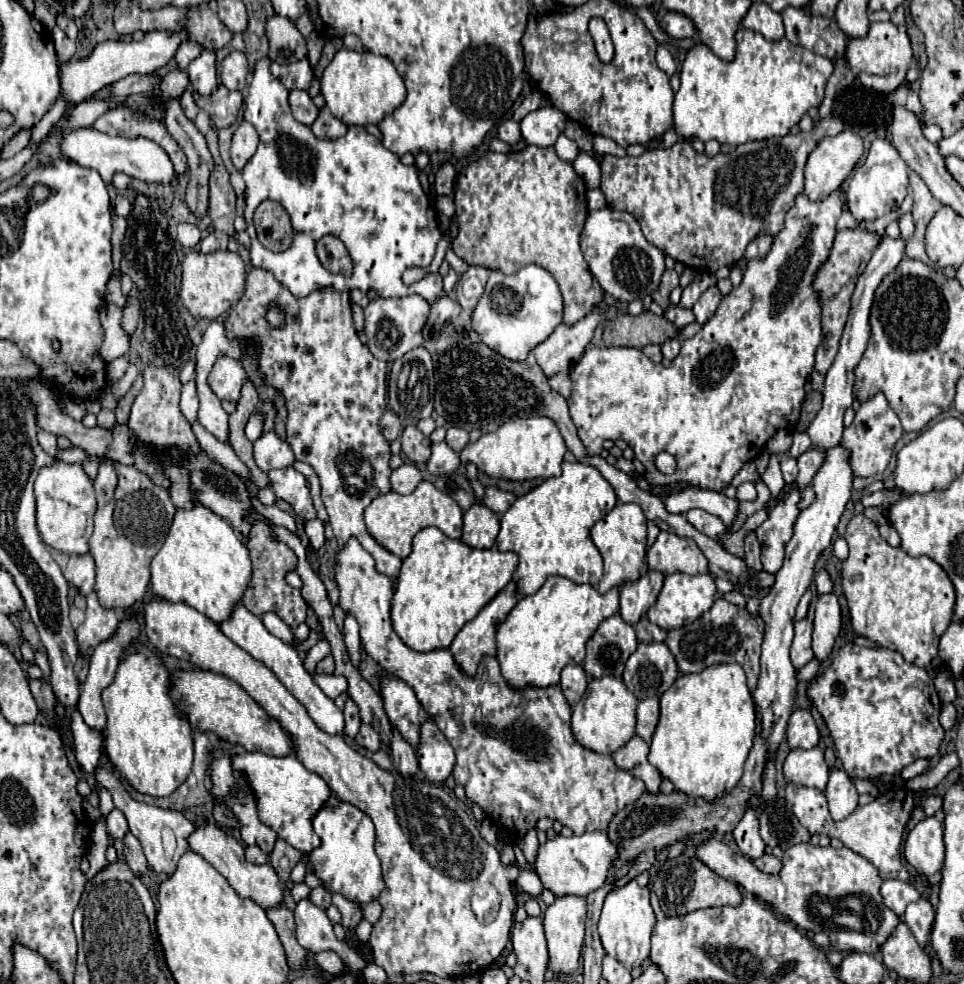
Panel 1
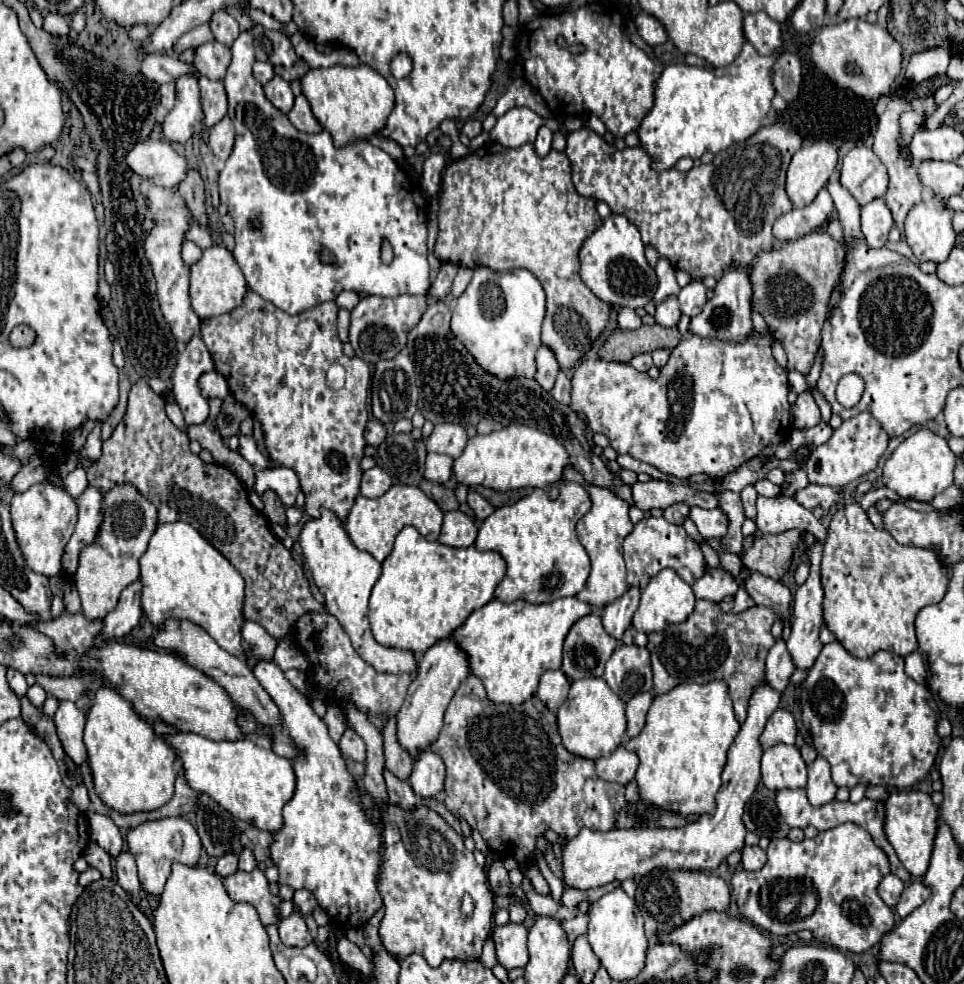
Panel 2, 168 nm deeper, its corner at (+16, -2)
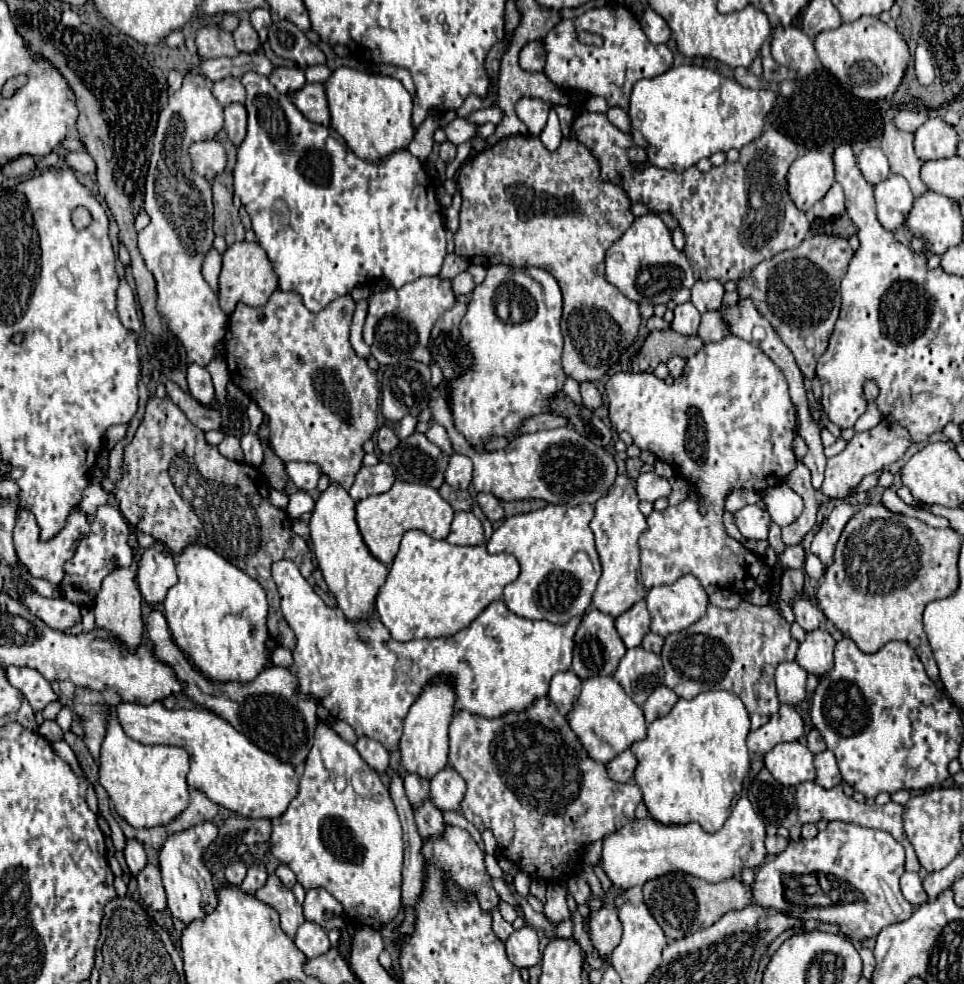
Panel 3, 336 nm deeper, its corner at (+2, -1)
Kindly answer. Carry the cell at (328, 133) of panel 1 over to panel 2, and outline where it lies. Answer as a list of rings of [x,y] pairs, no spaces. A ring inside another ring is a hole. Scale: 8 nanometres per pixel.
[[[300,94],[300,96],[294,98],[294,106],[292,106],[292,110],[288,112],[288,118],[290,118],[290,122],[292,122],[298,130],[304,130],[304,132],[308,132],[308,134],[322,132],[322,126],[320,126],[318,120],[314,118],[314,114],[312,114],[312,110],[310,110],[310,104],[308,104],[308,100],[306,100],[304,94]]]

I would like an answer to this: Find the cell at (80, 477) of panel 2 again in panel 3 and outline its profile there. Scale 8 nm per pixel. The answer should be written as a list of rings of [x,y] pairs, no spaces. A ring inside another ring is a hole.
[[[90,479],[88,487],[84,489],[82,493],[82,501],[80,501],[80,507],[86,515],[94,515],[96,513],[96,507],[106,503],[108,501],[108,493],[102,489],[100,483],[96,483],[94,479]]]

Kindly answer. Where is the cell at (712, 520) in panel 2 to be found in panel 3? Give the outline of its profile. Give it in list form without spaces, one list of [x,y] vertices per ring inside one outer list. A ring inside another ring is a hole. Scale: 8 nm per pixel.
[[[746,505],[734,513],[734,523],[746,539],[766,539],[770,515],[760,505]]]

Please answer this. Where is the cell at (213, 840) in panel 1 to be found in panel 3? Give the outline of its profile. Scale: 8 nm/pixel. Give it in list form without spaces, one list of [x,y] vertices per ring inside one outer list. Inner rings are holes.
[[[270,875],[266,885],[262,889],[258,889],[254,895],[262,903],[268,903],[270,907],[274,907],[278,911],[282,931],[288,937],[294,937],[296,929],[302,925],[302,921],[306,921],[302,907],[296,903],[292,891],[288,887],[284,887],[282,881],[278,881],[276,875]]]

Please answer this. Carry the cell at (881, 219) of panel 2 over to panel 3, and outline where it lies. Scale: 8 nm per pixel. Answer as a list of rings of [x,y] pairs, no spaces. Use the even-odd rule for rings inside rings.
[[[890,175],[886,181],[874,187],[874,197],[880,225],[892,233],[900,229],[906,223],[906,217],[914,203],[906,179],[900,175]]]

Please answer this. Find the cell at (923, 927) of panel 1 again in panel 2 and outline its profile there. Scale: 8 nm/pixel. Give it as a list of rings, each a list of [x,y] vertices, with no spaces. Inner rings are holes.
[[[912,882],[912,884],[904,890],[904,894],[902,894],[902,898],[900,898],[898,906],[896,906],[896,914],[900,914],[900,918],[906,918],[906,916],[908,916],[914,908],[918,908],[928,896],[930,896],[930,886],[922,884],[922,882]]]

